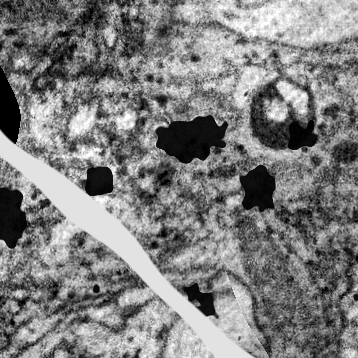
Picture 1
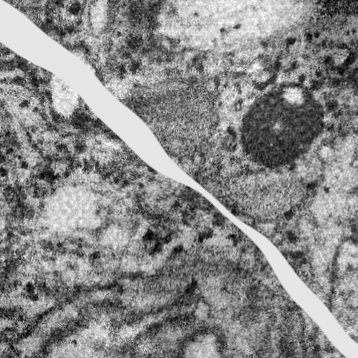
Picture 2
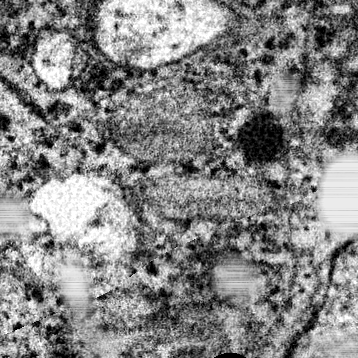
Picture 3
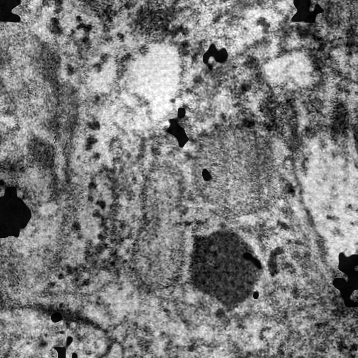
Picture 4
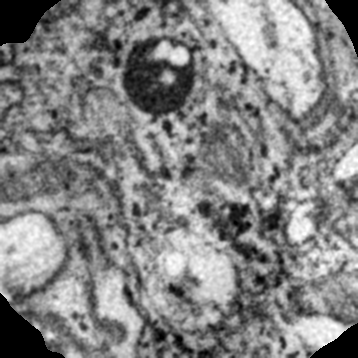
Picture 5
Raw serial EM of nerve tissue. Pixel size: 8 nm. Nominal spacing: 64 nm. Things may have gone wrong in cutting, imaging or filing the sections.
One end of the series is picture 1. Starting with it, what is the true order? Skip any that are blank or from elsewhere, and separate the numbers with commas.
1, 5, 2, 4, 3

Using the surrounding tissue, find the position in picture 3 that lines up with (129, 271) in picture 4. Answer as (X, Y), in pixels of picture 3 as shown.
(281, 220)

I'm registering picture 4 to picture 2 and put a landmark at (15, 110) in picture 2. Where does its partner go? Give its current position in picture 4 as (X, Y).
(253, 18)

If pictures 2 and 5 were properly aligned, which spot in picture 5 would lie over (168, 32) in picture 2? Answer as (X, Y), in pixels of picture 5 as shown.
(301, 112)

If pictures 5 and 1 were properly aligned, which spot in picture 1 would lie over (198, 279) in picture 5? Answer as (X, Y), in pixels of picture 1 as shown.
(79, 243)

